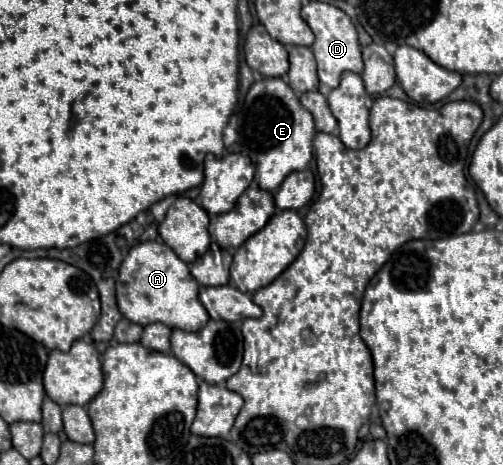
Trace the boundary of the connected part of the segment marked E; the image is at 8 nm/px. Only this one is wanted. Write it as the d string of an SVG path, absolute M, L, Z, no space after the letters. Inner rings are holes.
M264 78L254 82L244 98L244 110L244 154L254 160L258 186L274 192L290 172L304 170L312 158L312 138L316 134L312 114L300 104L292 88L282 78Z

